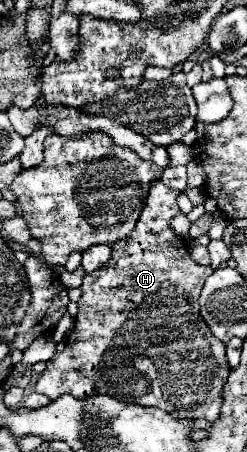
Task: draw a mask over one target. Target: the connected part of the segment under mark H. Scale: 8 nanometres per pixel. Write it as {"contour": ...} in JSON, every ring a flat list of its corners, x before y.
{"contour":[[152,180,136,228,130,236,112,246,112,256,106,266,84,276,74,328,64,338,64,350,46,362,46,370,34,386,38,394,46,394,50,400,62,394,72,394,76,398,110,394,122,402,162,408,176,418,216,420,230,366,226,362,224,344,210,332,198,310,198,294,212,274,212,268,192,262,188,244,170,228,170,220,180,212,178,194,178,190,166,186,162,180]]}

